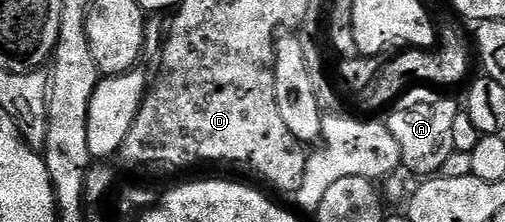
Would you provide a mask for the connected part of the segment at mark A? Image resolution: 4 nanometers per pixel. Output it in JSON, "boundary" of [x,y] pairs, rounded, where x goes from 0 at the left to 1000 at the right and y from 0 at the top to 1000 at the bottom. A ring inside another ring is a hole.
{"boundary":[[[871,432],[865,450],[824,450],[802,486],[782,486],[766,509],[764,554],[768,595],[780,604],[788,640],[794,743],[826,775],[832,802],[869,779],[899,680],[899,532],[915,495],[913,473]]]}

